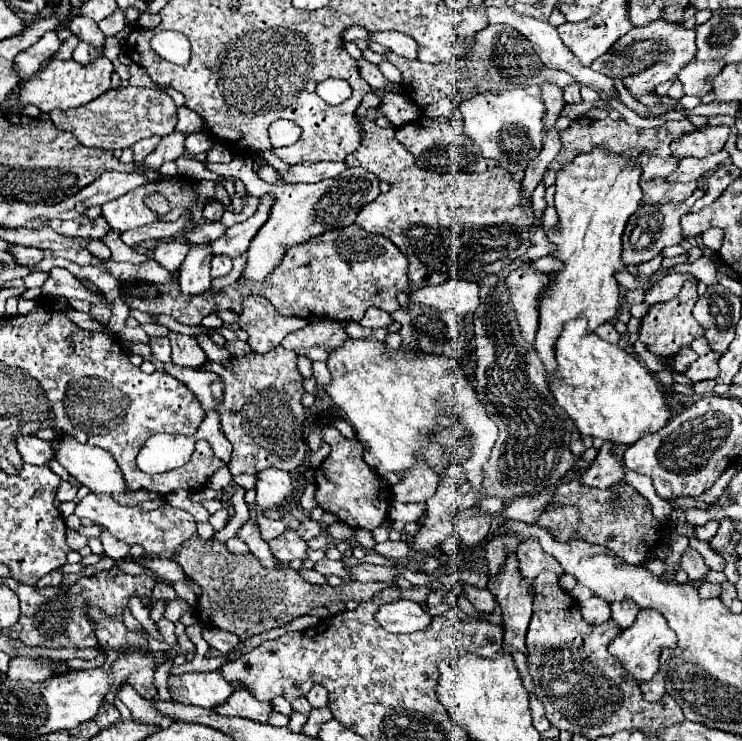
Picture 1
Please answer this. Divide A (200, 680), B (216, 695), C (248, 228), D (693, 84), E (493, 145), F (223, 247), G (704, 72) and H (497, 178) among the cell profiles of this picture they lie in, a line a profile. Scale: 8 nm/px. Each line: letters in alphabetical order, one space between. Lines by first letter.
A B
C F
D G
E
H

